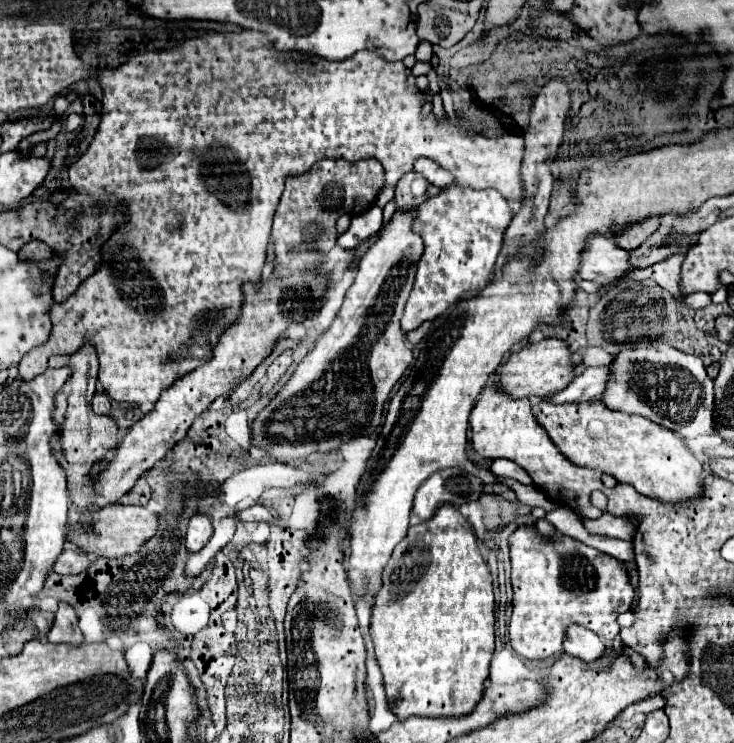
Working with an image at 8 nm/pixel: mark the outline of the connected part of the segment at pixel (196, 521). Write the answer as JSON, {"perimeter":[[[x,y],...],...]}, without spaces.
{"perimeter":[[[196,513],[192,519],[190,519],[190,525],[188,525],[188,535],[186,535],[186,547],[190,553],[196,553],[200,551],[208,539],[212,537],[214,529],[212,529],[212,523],[210,523],[210,517],[208,515],[202,515],[202,513]]]}

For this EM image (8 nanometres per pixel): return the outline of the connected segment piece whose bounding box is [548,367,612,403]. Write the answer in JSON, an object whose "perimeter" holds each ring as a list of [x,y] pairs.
{"perimeter":[[[586,367],[586,371],[576,377],[566,389],[552,395],[548,401],[552,403],[580,403],[600,399],[606,391],[606,385],[612,377],[610,367]]]}

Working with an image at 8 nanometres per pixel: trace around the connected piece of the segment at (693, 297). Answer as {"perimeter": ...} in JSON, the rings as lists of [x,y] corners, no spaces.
{"perimeter":[[[692,293],[684,297],[683,302],[690,307],[690,309],[702,309],[711,303],[711,298],[707,293]]]}

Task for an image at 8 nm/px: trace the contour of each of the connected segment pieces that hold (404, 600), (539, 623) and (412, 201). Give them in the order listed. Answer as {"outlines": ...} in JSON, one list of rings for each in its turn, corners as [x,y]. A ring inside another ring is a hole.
{"outlines":[[[[442,505],[430,521],[408,529],[408,535],[398,543],[398,549],[394,549],[386,563],[382,589],[374,601],[370,621],[370,637],[384,675],[386,697],[394,701],[394,709],[390,711],[398,721],[406,721],[412,715],[462,717],[474,711],[474,705],[482,699],[494,653],[494,607],[488,565],[478,549],[476,535],[458,507]]],[[[520,525],[510,535],[508,543],[510,543],[512,589],[514,589],[514,601],[512,601],[514,611],[508,625],[508,637],[516,653],[520,653],[526,659],[546,659],[554,653],[560,653],[566,627],[572,623],[584,625],[590,631],[594,631],[604,641],[604,645],[612,643],[612,639],[620,631],[616,619],[620,613],[630,611],[632,597],[634,597],[634,587],[630,585],[630,579],[622,561],[598,549],[586,547],[584,543],[568,535],[562,535],[560,531],[546,539],[540,533],[536,533],[534,525]]],[[[410,171],[410,173],[406,173],[406,175],[398,181],[394,201],[396,201],[396,205],[398,205],[400,209],[406,209],[406,207],[414,207],[414,205],[418,205],[418,203],[434,197],[434,195],[440,193],[440,191],[442,191],[442,189],[430,185],[422,175]],[[418,185],[422,187],[422,191],[418,191]]]]}

